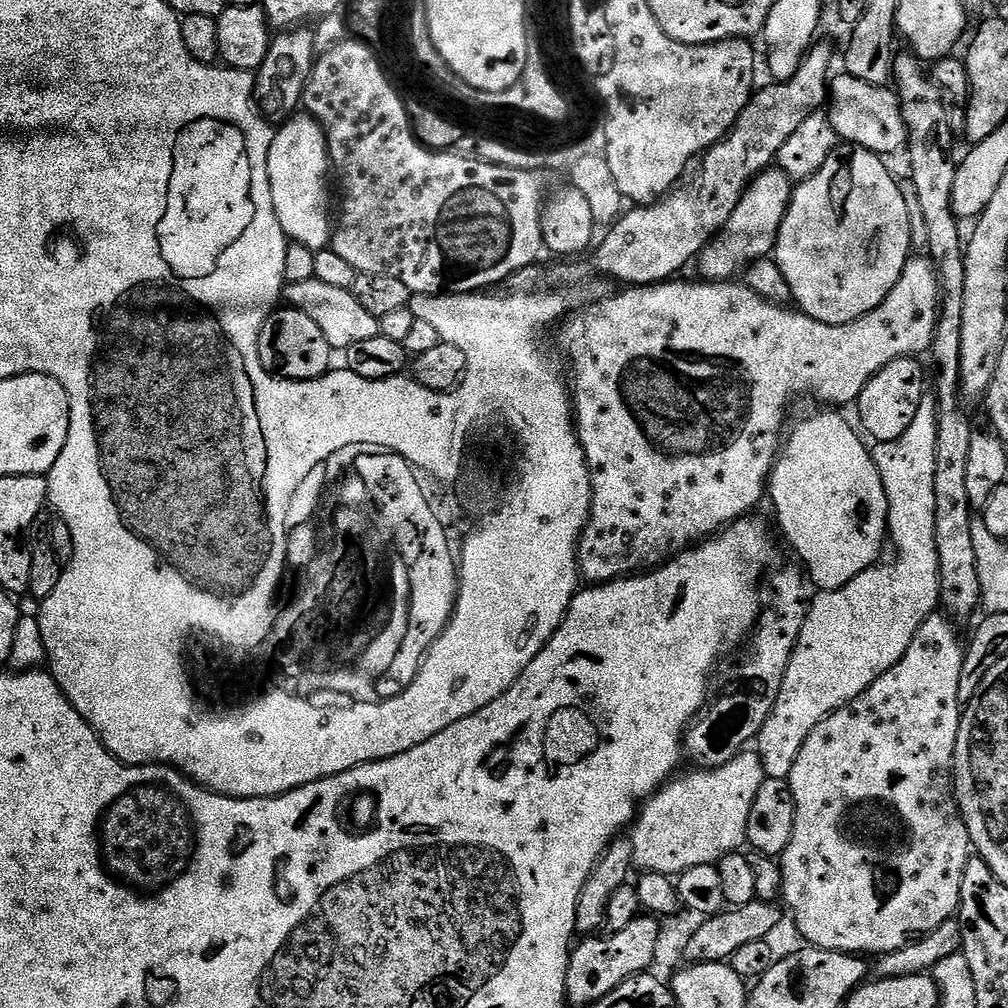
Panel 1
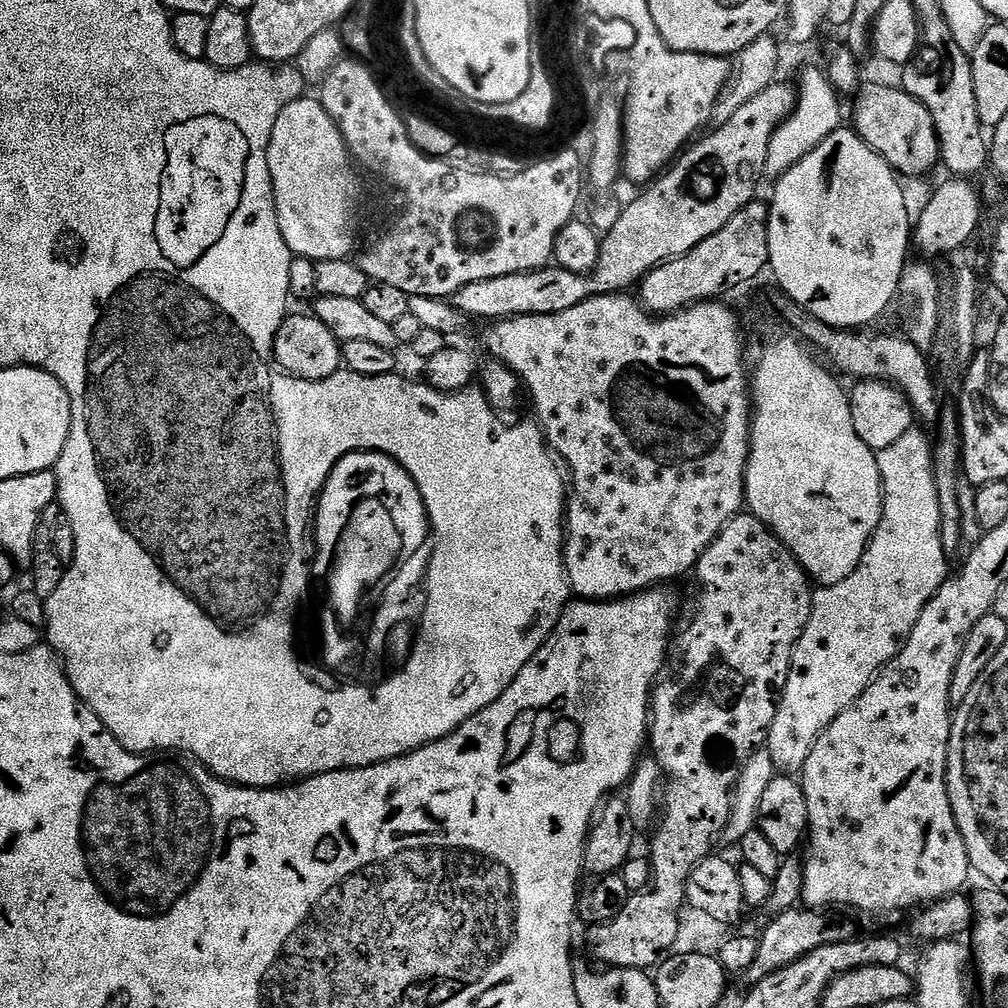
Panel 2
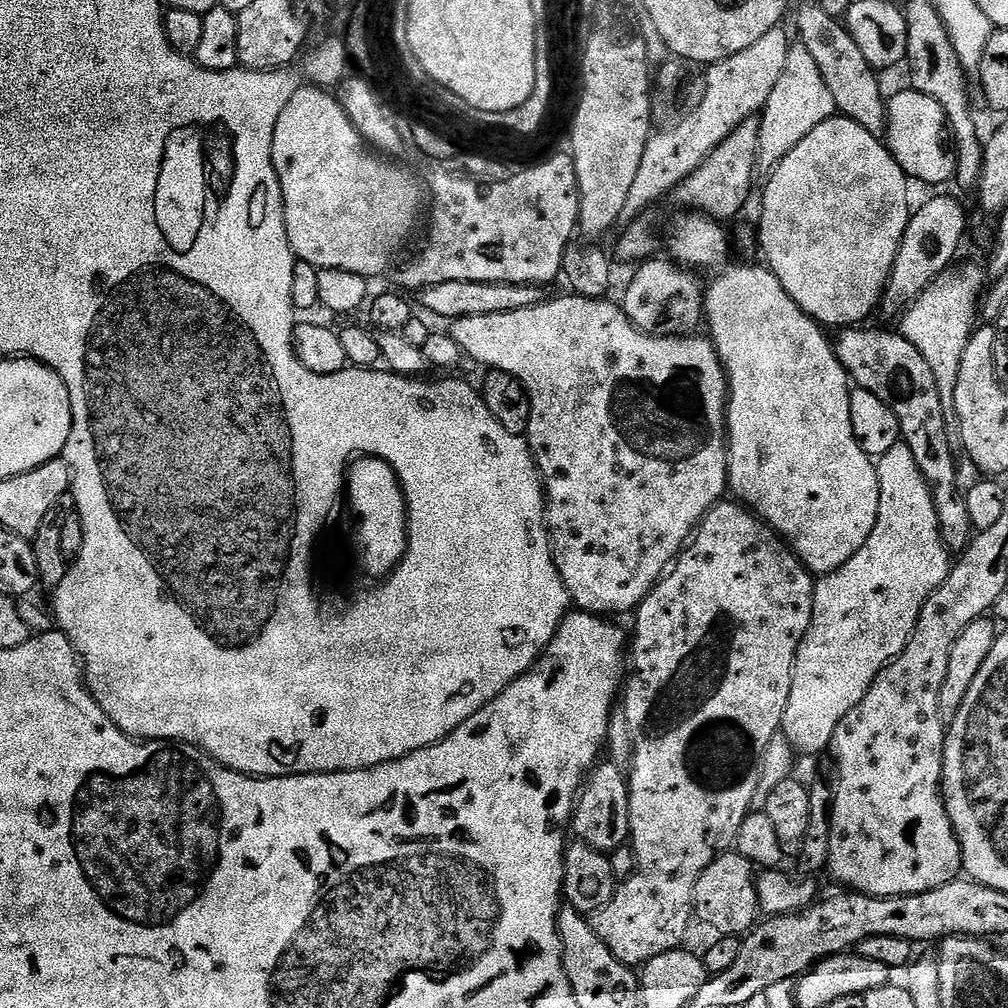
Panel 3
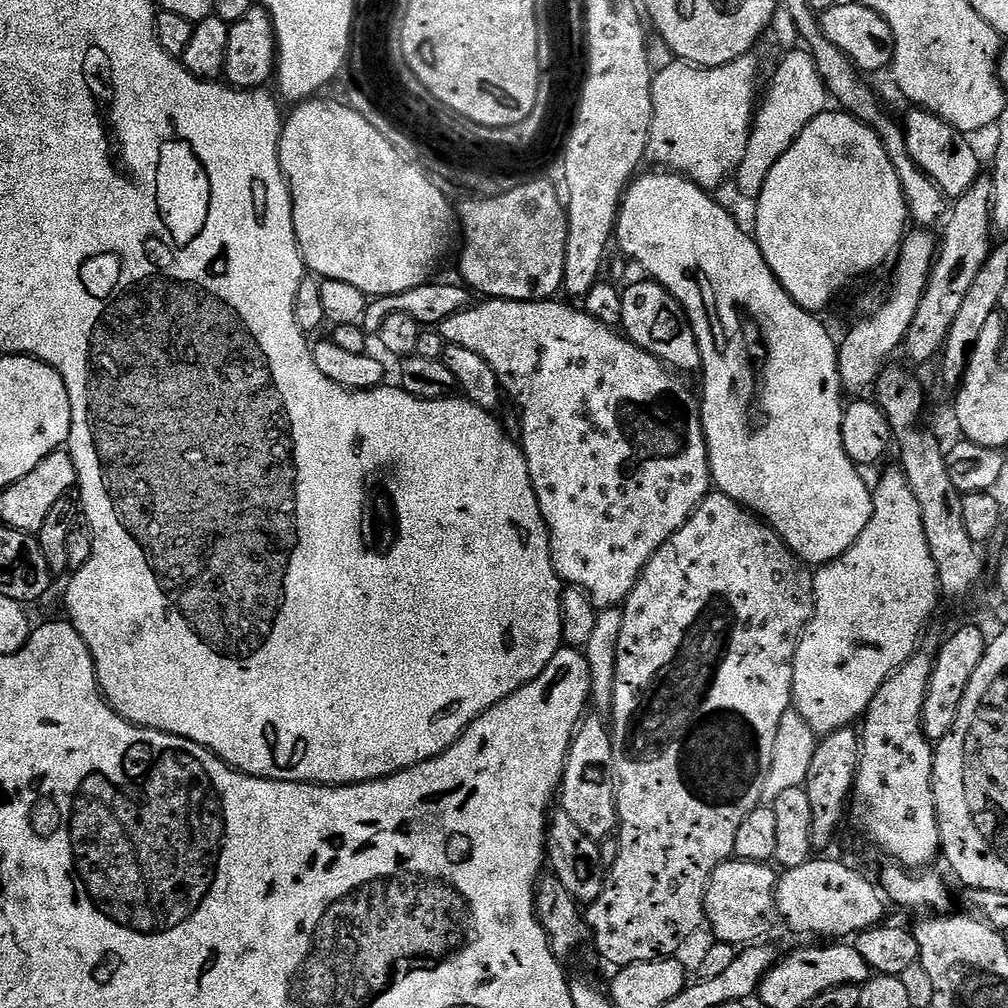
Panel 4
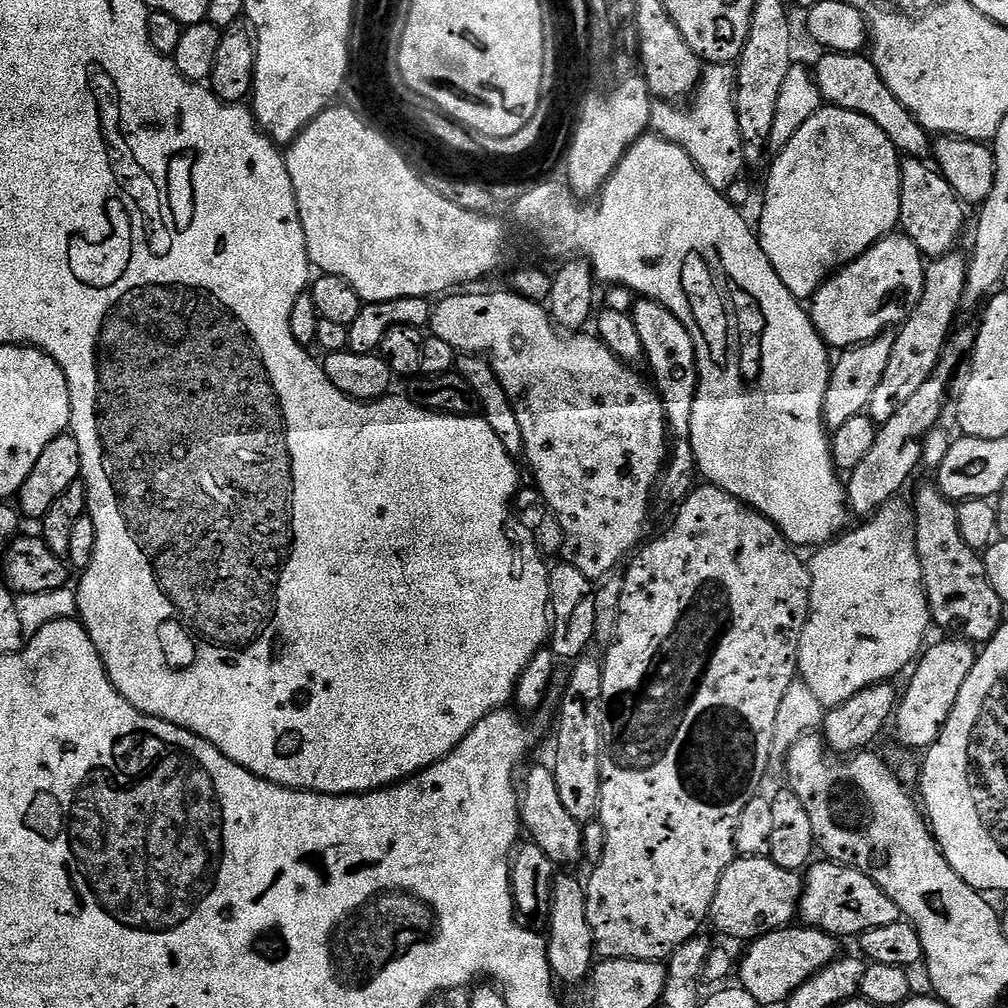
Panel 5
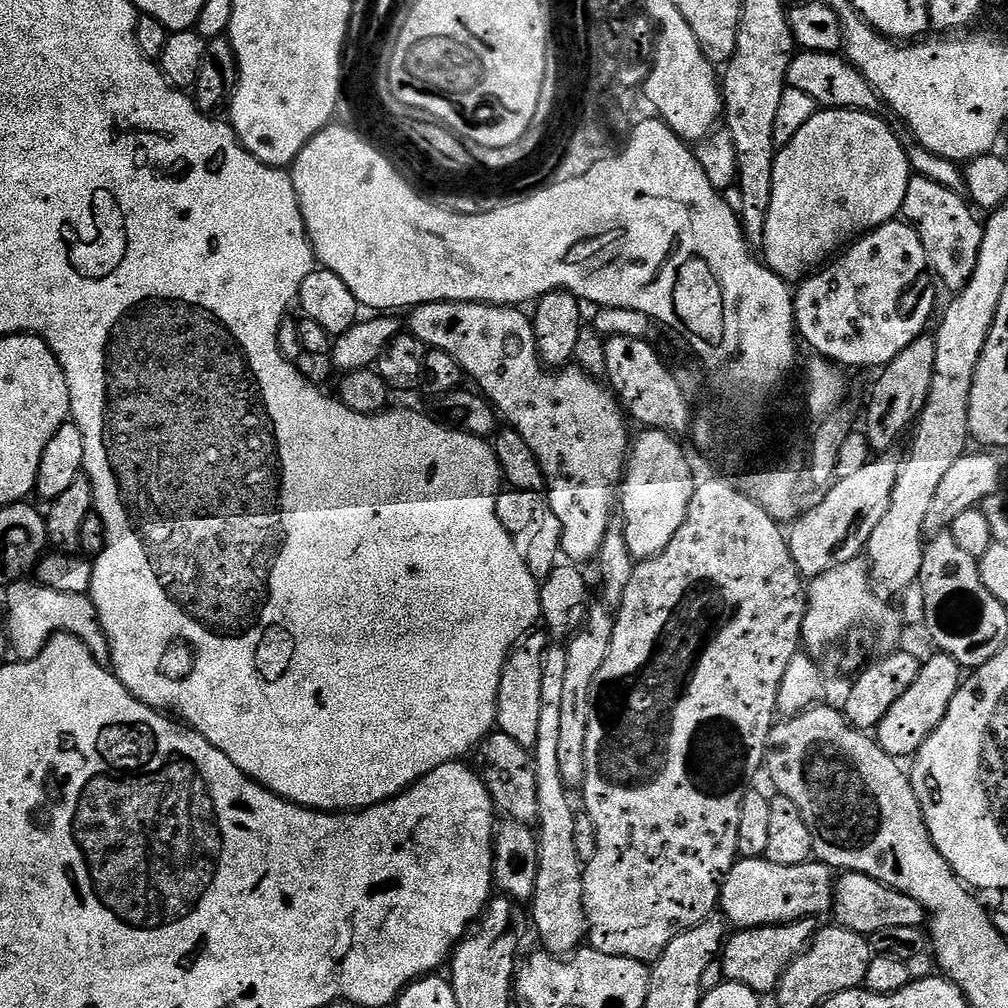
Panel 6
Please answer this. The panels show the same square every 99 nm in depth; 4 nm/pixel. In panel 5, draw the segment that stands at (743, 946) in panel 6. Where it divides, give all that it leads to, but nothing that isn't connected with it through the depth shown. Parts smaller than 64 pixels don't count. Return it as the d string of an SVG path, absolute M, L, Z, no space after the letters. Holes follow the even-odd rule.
M789 926L779 928L765 936L751 941L744 952L744 957L738 960L739 987L744 988L762 1006L768 1004L783 1005L814 974L818 974L826 966L833 964L841 955L841 941L817 928L807 926Z

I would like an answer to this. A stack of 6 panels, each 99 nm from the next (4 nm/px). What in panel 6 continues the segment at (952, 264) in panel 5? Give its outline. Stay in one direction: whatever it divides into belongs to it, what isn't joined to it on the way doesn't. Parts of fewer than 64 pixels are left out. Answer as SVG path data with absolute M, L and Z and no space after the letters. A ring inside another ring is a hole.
M925 334L917 337L912 344L889 364L884 365L872 393L868 396L868 409L864 412L862 431L873 453L883 454L893 451L900 438L915 425L920 412L926 406L930 394L930 382L934 378L935 335Z

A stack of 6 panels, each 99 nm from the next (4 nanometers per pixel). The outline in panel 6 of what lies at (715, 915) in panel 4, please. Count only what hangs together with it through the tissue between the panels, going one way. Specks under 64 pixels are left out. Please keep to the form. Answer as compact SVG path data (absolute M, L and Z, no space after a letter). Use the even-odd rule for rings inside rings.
M740 858L737 859L736 863L732 865L732 869L726 874L724 885L720 888L720 903L718 908L729 925L733 929L739 930L742 928L765 928L768 924L789 924L792 920L804 920L807 916L819 917L821 915L820 912L831 913L833 911L835 899L836 885L834 883L834 872L826 864L809 862L799 864L798 866L778 866L778 862L770 862L766 858Z

